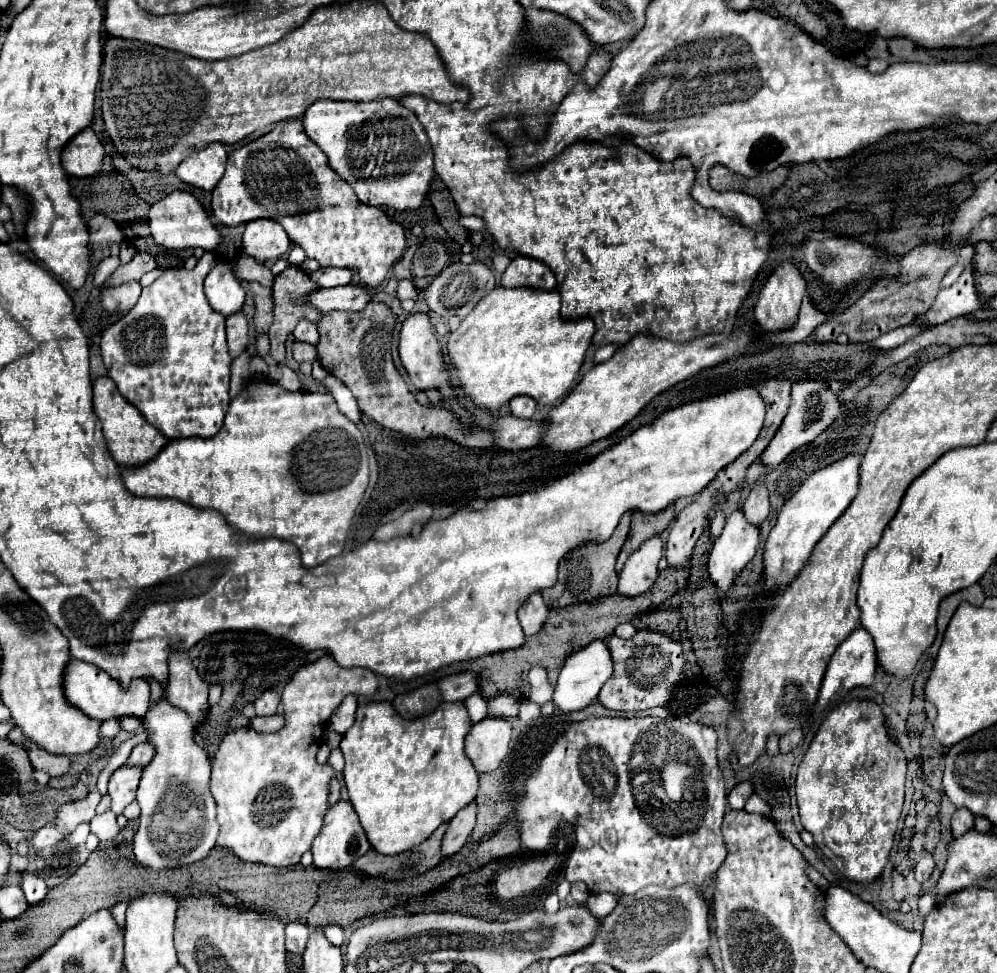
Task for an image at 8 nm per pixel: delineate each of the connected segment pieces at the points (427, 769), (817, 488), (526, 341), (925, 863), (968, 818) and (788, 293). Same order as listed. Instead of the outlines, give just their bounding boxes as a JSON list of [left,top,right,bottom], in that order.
[[340,701,478,855],[764,455,860,591],[446,287,594,413],[914,851,934,883],[952,809,974,839],[754,263,806,333]]

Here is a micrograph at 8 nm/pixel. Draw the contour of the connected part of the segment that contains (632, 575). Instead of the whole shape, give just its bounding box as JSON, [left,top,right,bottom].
[618,537,662,595]

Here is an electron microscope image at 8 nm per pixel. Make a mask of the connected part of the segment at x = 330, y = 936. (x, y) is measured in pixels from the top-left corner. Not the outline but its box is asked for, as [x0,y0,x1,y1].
[324,925,344,947]

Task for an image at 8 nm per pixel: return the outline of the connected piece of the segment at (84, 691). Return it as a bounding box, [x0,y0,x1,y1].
[62,659,150,721]

